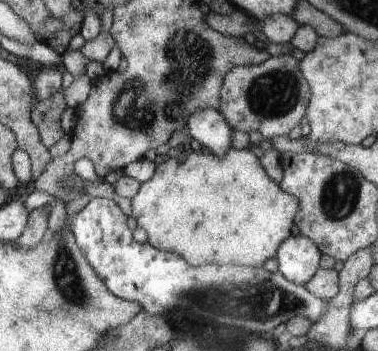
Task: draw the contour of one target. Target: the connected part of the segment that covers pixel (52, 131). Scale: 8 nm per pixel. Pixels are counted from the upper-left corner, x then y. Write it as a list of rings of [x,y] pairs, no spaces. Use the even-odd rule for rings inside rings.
[[[59,89],[47,101],[35,103],[35,109],[31,113],[31,121],[37,125],[39,137],[41,137],[43,145],[47,149],[65,135],[59,127],[59,117],[61,117],[65,107],[67,107],[67,103],[65,103],[65,97],[63,97],[63,89]]]

